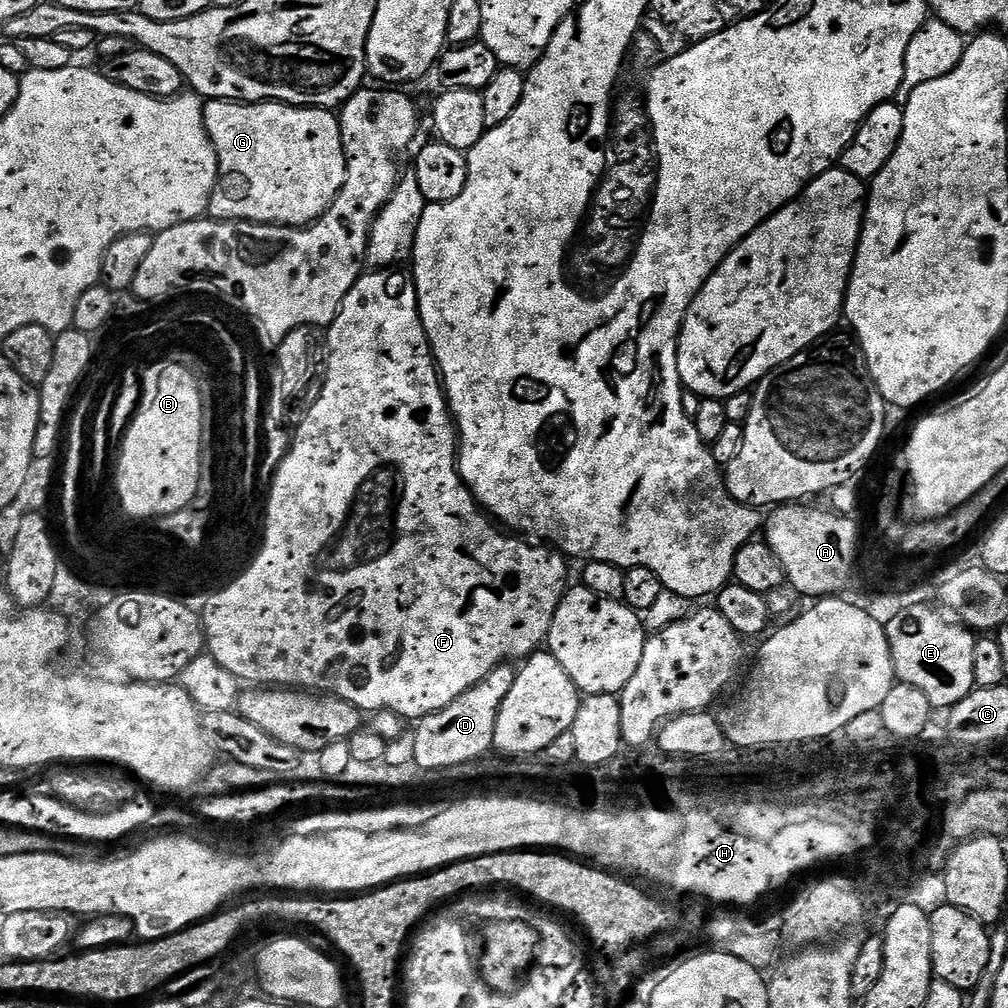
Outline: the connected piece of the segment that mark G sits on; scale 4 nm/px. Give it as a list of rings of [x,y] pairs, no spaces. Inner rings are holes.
[[[208,100],[204,106],[204,121],[210,134],[210,142],[214,142],[218,154],[218,176],[214,186],[214,194],[210,194],[207,215],[214,220],[235,220],[245,224],[281,224],[287,228],[303,228],[306,224],[314,224],[326,214],[328,207],[336,200],[338,190],[346,182],[348,160],[344,156],[344,147],[340,137],[340,121],[335,111],[326,108],[302,108],[295,104],[280,104],[277,100],[269,100],[258,104],[237,102],[235,100]]]

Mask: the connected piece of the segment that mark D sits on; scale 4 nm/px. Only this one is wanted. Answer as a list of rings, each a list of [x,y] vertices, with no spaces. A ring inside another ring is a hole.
[[[511,663],[499,664],[482,682],[478,682],[466,694],[454,698],[450,706],[438,710],[429,716],[423,716],[414,729],[414,763],[425,773],[453,768],[471,760],[480,760],[494,748],[494,730],[498,710],[514,686],[517,669]]]

